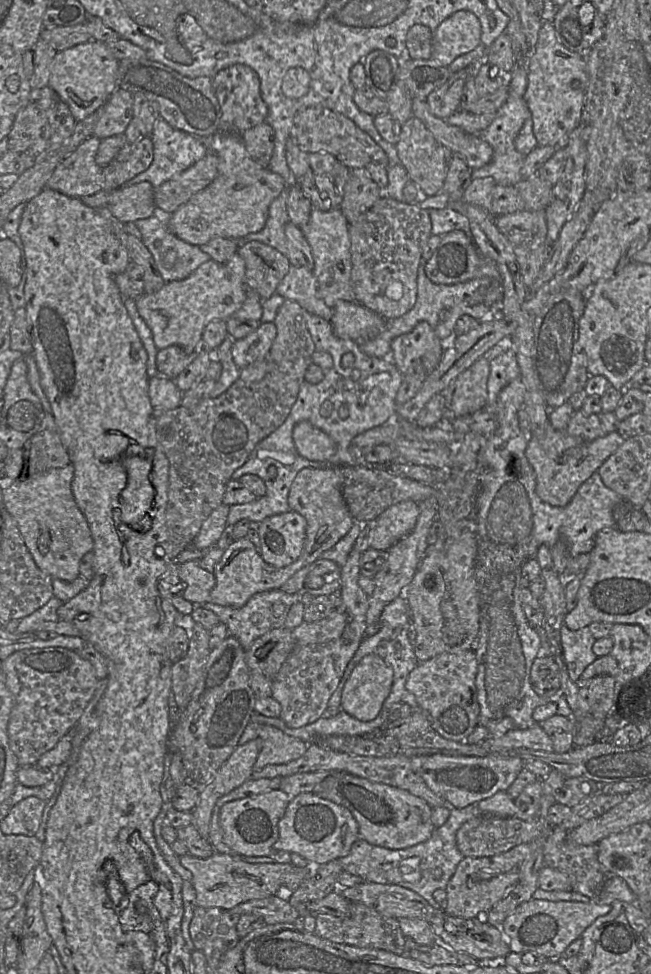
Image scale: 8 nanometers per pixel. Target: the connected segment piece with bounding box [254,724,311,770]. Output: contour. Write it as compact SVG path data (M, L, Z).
M259 724L257 737L262 740L262 748L254 764L254 770L293 761L301 757L311 744L265 724Z

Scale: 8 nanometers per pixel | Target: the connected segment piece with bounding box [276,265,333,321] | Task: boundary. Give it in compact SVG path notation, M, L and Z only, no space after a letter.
M291 265L277 286L276 294L298 302L309 313L327 321L333 316L333 308L318 297L318 282L313 271L306 267Z

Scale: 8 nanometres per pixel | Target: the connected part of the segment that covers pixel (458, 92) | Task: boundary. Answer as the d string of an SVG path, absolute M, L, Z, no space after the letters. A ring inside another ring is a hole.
M479 63L461 69L440 87L432 91L427 97L427 104L433 115L441 119L447 119L461 106L463 90L470 76L476 78L479 71Z

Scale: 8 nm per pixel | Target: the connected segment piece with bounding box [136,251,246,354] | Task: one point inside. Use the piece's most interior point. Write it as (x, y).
(177, 314)

